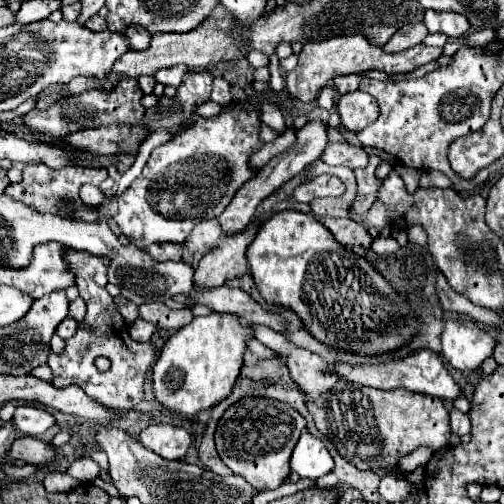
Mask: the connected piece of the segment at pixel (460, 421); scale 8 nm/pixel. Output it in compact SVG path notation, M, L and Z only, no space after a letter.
M451 408L451 430L453 430L457 436L465 436L465 434L469 434L469 430L471 430L469 416L465 416L463 412Z

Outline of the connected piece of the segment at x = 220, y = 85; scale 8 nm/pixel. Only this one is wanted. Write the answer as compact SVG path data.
M215 78L213 82L213 92L211 92L211 100L213 102L219 102L221 106L227 106L231 104L231 84L223 78Z

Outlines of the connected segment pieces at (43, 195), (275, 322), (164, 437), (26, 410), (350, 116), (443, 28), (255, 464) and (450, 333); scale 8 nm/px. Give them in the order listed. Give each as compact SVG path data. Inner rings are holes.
M27 164L23 168L23 180L19 184L11 184L5 194L9 194L11 198L25 202L27 206L35 208L37 212L49 212L55 214L57 206L55 202L59 202L61 198L73 198L79 200L79 188L83 184L101 184L101 180L107 178L107 170L105 168L91 168L91 166L65 166L61 170L51 170L45 164Z
M193 286L191 292L173 296L175 302L181 302L185 306L195 306L195 304L205 304L215 312L221 314L237 314L243 316L255 324L269 326L273 330L283 332L285 324L279 318L279 314L265 312L247 292L239 288L229 288L229 286L219 286L219 288L201 288Z
M155 424L141 430L137 438L147 450L163 456L165 460L181 460L189 446L191 436L185 428L171 426L171 424Z
M19 406L13 420L17 430L27 436L39 436L55 424L55 418L47 410L35 406Z
M361 90L343 94L337 102L337 108L343 128L353 132L363 130L367 124L373 124L379 118L379 106L375 104L375 98Z
M435 10L425 12L425 26L429 28L429 32L441 32L447 34L449 38L463 38L471 30L467 16Z
M247 396L225 410L215 430L221 460L257 490L275 490L289 476L291 452L305 428L305 418L285 402Z
M457 320L447 322L441 334L443 358L461 372L473 372L493 356L495 338L479 328L475 322Z

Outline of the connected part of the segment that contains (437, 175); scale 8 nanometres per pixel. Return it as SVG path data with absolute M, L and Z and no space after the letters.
M423 172L419 178L419 186L429 186L429 188L451 188L449 178L443 172Z

